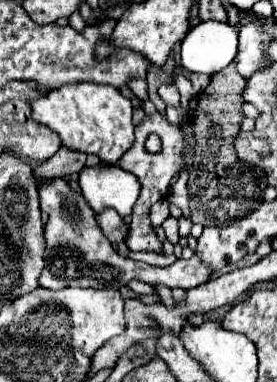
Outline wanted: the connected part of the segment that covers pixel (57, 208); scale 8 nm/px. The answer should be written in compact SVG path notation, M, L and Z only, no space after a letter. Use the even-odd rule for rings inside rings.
M52 180L42 186L38 186L40 192L40 208L48 214L46 222L46 252L44 252L44 270L40 274L40 286L50 290L60 290L66 286L78 286L78 288L124 288L132 278L138 276L138 280L154 284L162 282L170 288L192 288L198 284L206 284L214 270L206 270L198 258L190 260L176 260L168 268L154 268L146 262L134 262L130 258L120 256L114 246L108 242L108 238L102 234L96 212L88 206L82 194L72 192L72 188L64 180Z

